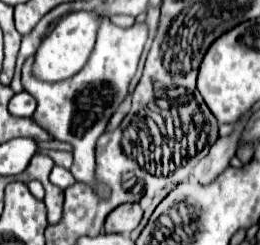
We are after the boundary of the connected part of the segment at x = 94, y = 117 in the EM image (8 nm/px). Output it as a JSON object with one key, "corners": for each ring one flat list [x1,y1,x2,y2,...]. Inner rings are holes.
{"corners":[[103,19,103,27,99,27,95,49,89,55,87,65,73,77,47,83,33,75,33,57,29,57,23,65,23,87,35,95,37,109,33,119,41,123,43,129,47,129,55,139,67,141,73,147,73,167,71,173,77,181,91,185,97,195,107,197,109,189,103,183,95,183,95,143,105,133,107,123,111,115,117,111,117,107,125,101,129,95,129,83,137,73,137,65,141,59,141,53,145,49,149,37,147,23,135,23,129,29,121,29,113,25,109,19]]}

